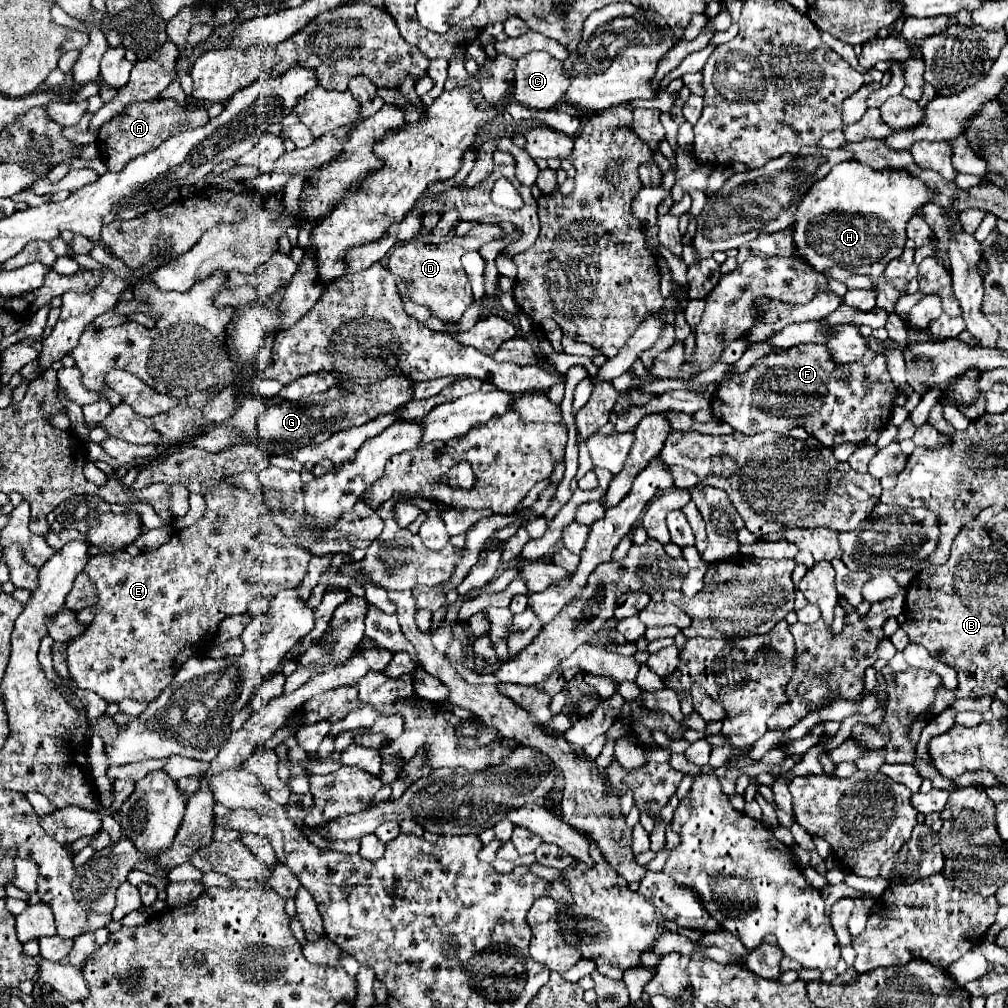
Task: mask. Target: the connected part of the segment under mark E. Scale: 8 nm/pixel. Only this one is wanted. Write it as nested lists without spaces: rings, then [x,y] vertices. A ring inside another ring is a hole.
[[[219,483],[217,487],[213,487],[209,493],[205,493],[205,501],[207,501],[207,511],[205,511],[205,517],[199,519],[195,525],[187,527],[187,529],[181,529],[177,533],[173,533],[173,537],[161,545],[159,549],[155,551],[143,551],[141,555],[137,557],[131,557],[131,555],[123,555],[123,553],[117,553],[117,557],[105,557],[105,555],[99,555],[99,557],[91,557],[87,561],[87,567],[85,567],[85,573],[89,575],[89,579],[95,583],[97,587],[97,593],[99,593],[99,601],[97,601],[97,607],[101,609],[97,613],[97,617],[87,625],[87,631],[73,639],[69,643],[69,649],[67,649],[67,655],[69,655],[69,673],[75,677],[77,681],[77,687],[81,689],[91,689],[95,691],[99,697],[103,697],[105,701],[109,703],[119,703],[121,699],[129,697],[129,699],[137,699],[137,701],[147,701],[151,703],[153,699],[159,697],[159,693],[171,683],[173,675],[177,673],[177,669],[189,659],[195,655],[195,649],[189,649],[193,647],[195,643],[205,643],[205,641],[211,641],[219,629],[219,623],[229,617],[229,615],[239,615],[239,613],[245,613],[247,607],[249,607],[249,601],[251,601],[251,591],[259,593],[259,595],[265,595],[265,597],[273,597],[277,595],[279,591],[285,591],[285,589],[293,589],[297,587],[297,583],[303,579],[303,575],[307,573],[307,563],[311,559],[311,553],[305,553],[301,549],[295,547],[293,539],[285,537],[277,525],[273,523],[269,511],[265,509],[263,501],[259,499],[259,495],[251,495],[243,489],[235,489],[227,483]]]

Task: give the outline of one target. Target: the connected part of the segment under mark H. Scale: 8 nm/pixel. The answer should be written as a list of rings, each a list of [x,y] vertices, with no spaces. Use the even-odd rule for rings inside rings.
[[[843,161],[803,195],[795,211],[797,255],[817,271],[837,265],[857,275],[879,277],[891,259],[901,257],[907,241],[905,225],[917,209],[931,201],[933,193],[905,169],[875,171],[859,161]]]

